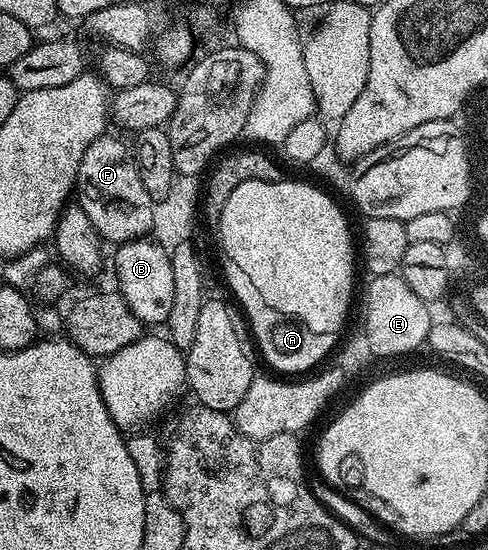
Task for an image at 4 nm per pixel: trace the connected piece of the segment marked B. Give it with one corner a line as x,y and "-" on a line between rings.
149,237
130,239
120,244
113,255
113,267
117,270
116,290
127,301
131,313
139,317
142,325
168,324
171,304
175,298
175,273
171,273
171,255

